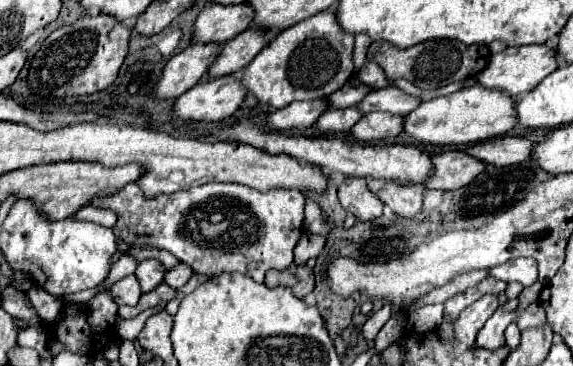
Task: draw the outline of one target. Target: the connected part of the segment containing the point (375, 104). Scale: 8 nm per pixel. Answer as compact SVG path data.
M388 86L388 88L380 88L374 90L366 96L366 100L358 106L362 112L374 112L374 110L382 110L382 112L392 112L392 114L410 114L414 108L418 108L422 104L420 98L410 96L406 92L402 92L396 86Z

